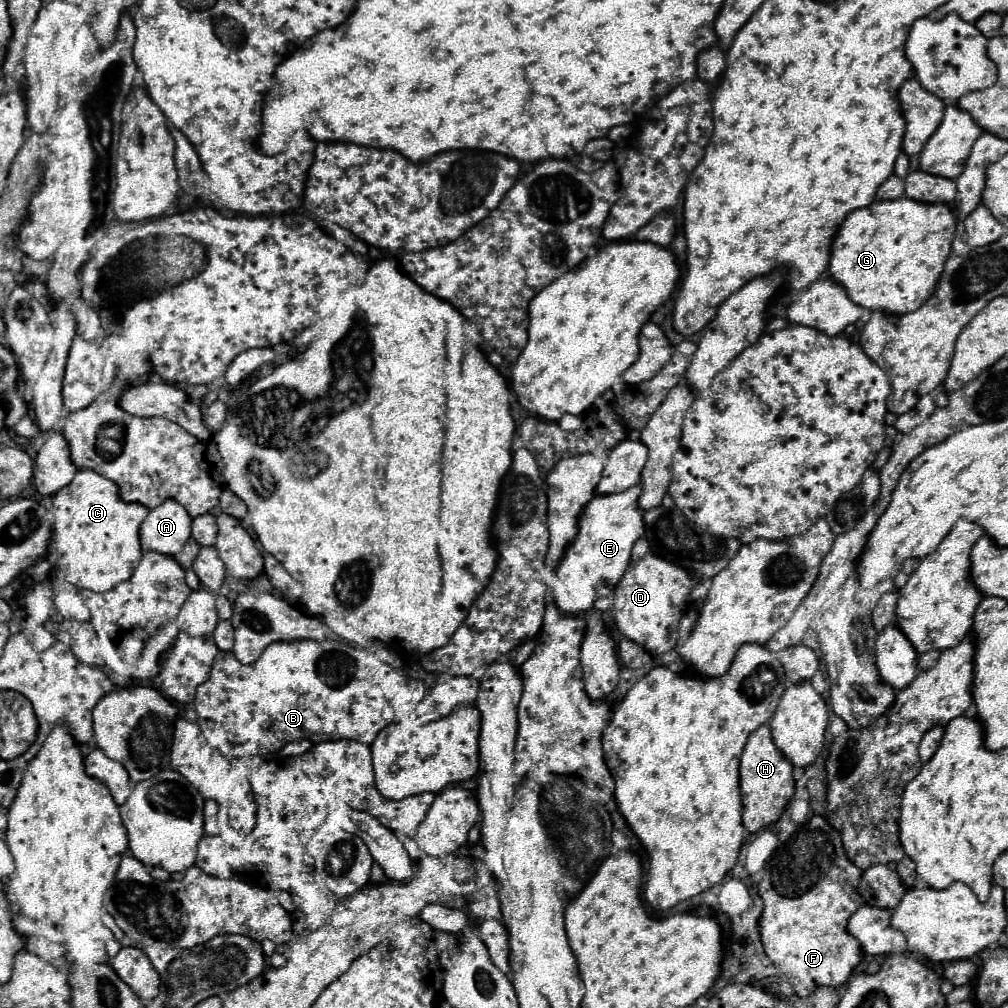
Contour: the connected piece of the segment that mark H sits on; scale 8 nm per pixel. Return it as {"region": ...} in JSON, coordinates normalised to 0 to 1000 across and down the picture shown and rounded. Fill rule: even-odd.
{"region":[[[757,719],[753,721],[741,735],[735,757],[733,757],[733,789],[737,797],[737,818],[741,824],[749,826],[755,824],[757,820],[773,814],[779,797],[787,791],[789,781],[785,773],[785,763],[787,759],[773,747],[773,743],[767,739],[763,721]]]}

